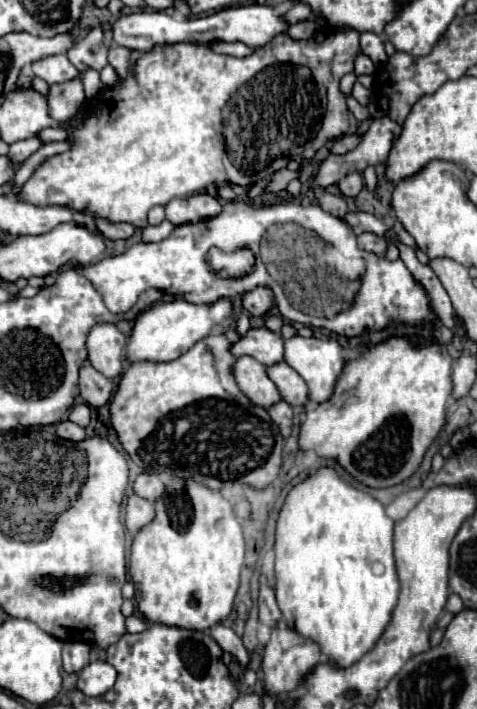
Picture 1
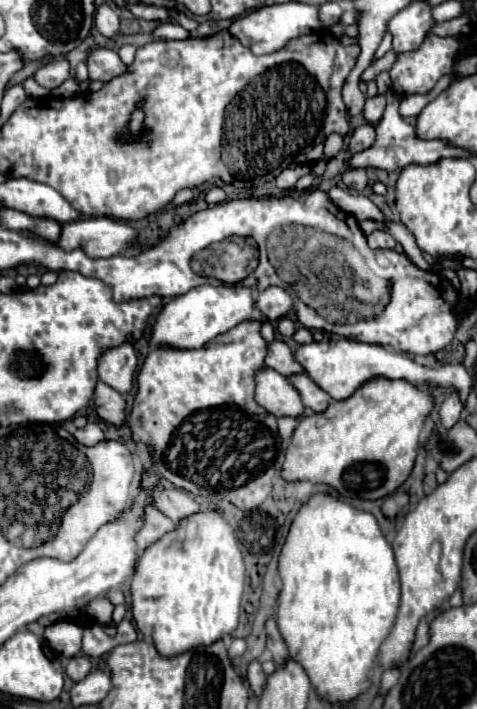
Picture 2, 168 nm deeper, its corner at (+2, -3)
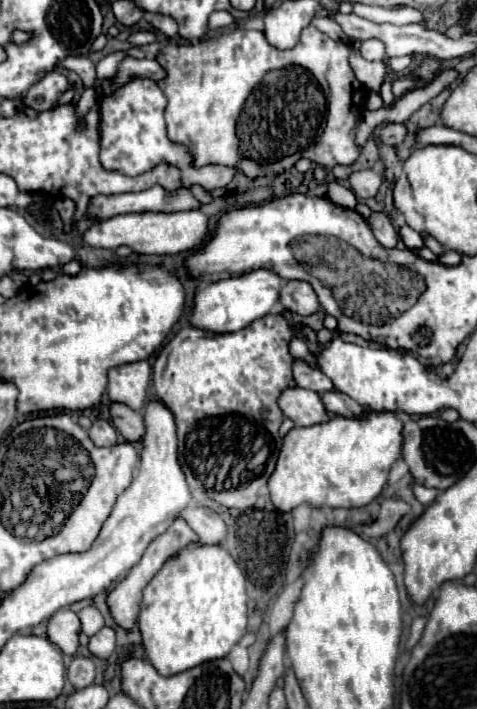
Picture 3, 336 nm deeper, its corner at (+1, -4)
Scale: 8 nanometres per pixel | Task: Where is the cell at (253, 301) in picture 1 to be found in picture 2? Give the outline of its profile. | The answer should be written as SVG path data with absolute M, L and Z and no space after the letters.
M268 287L264 289L258 299L256 299L256 307L270 319L270 321L276 321L276 319L282 319L286 317L288 313L292 313L294 309L294 301L290 297L290 293L282 287Z

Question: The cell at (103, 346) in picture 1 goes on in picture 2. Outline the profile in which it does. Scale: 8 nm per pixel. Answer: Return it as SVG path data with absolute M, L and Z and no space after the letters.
M130 343L104 351L98 361L100 381L110 385L122 395L128 395L132 391L136 369L138 369L138 357Z

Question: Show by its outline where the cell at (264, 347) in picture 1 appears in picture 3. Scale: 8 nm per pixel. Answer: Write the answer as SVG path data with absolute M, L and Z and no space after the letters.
M293 358L293 378L295 378L297 386L307 388L307 390L315 390L319 394L327 392L327 390L333 390L331 380L321 370L309 366L301 358Z

